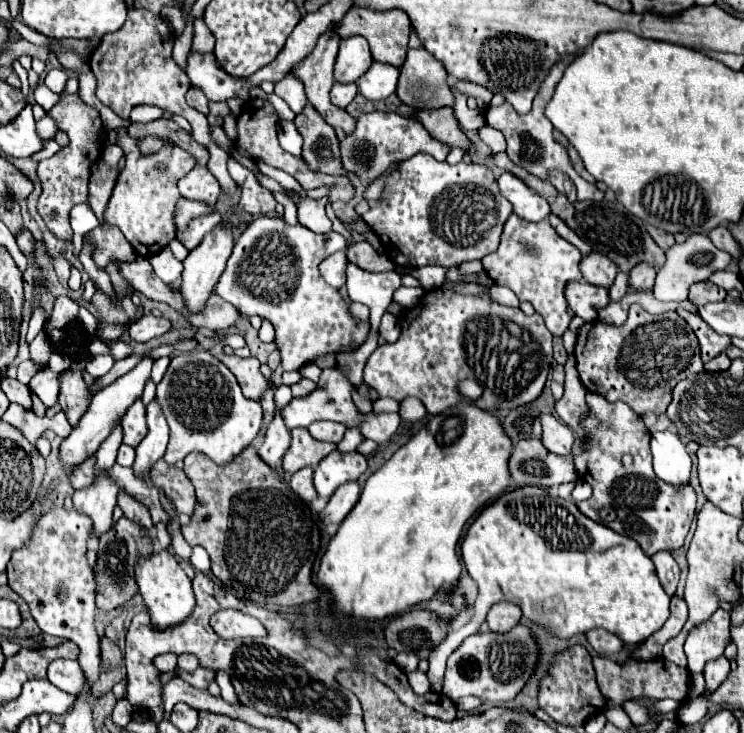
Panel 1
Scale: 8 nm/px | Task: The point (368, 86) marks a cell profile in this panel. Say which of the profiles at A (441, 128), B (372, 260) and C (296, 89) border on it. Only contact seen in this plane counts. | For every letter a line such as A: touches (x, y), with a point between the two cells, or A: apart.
A: apart
B: apart
C: apart

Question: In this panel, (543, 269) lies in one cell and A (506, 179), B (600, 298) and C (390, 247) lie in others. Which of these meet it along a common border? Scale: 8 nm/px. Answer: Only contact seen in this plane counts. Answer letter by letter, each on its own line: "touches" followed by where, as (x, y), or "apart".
A: touches (526, 219)
B: touches (564, 289)
C: touches (499, 240)

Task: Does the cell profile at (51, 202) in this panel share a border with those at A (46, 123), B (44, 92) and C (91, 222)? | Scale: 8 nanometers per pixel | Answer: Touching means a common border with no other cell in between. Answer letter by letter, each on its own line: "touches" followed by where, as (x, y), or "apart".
A: touches (53, 121)
B: touches (56, 103)
C: touches (69, 218)

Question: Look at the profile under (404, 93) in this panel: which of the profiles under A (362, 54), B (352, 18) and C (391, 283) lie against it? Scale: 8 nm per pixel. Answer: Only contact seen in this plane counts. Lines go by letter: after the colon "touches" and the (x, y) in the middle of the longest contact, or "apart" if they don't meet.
A: apart
B: touches (405, 58)
C: apart

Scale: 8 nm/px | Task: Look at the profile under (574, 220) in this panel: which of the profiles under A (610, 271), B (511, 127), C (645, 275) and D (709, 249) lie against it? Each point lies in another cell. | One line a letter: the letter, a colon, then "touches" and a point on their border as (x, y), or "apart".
A: touches (608, 258)
B: touches (524, 168)
C: touches (644, 262)
D: touches (664, 261)

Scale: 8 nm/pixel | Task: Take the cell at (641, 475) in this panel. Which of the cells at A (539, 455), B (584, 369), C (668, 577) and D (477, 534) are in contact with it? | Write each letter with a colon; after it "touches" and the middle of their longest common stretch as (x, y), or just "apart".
A: touches (575, 467)
B: touches (615, 402)
C: touches (661, 551)
D: touches (627, 537)

